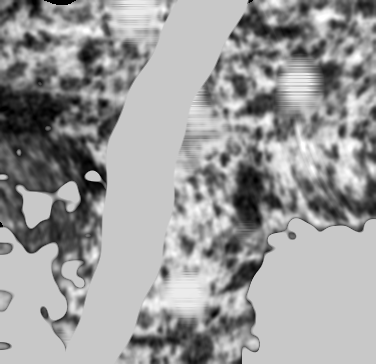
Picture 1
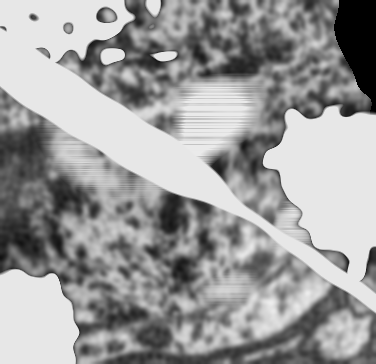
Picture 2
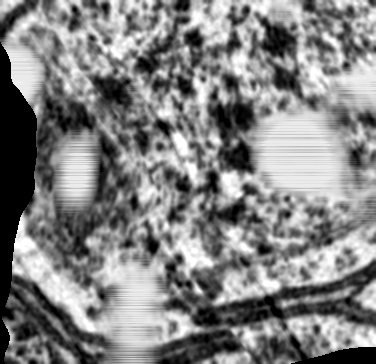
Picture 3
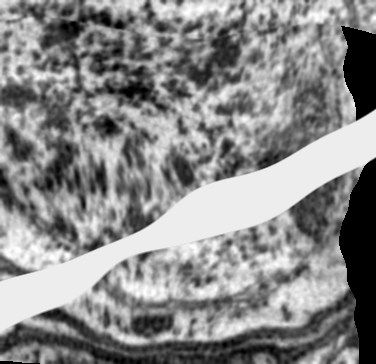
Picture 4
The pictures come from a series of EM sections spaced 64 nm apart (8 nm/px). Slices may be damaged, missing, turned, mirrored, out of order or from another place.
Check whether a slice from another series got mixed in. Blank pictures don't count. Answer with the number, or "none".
none

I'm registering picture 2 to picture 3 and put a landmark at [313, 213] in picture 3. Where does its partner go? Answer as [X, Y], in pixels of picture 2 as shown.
[241, 251]

